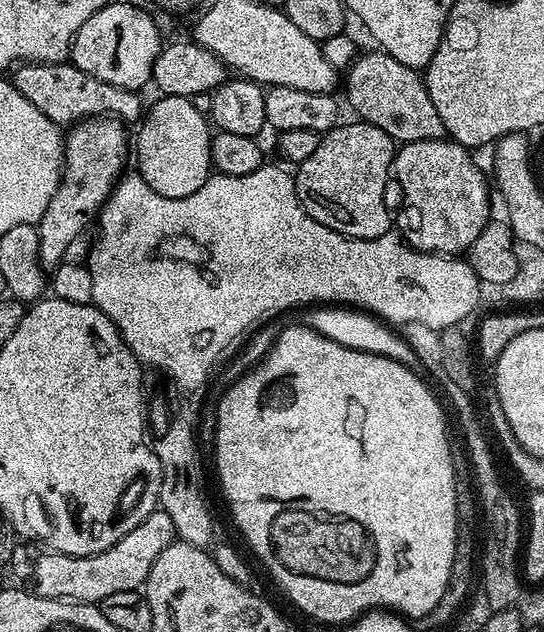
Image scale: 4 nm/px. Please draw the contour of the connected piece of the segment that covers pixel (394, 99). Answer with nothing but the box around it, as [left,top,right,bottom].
[345,51,445,143]

